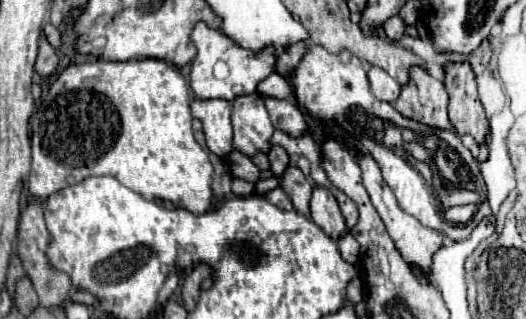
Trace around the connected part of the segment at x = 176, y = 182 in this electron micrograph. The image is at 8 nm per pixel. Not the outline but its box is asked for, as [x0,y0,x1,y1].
[28,59,212,213]

